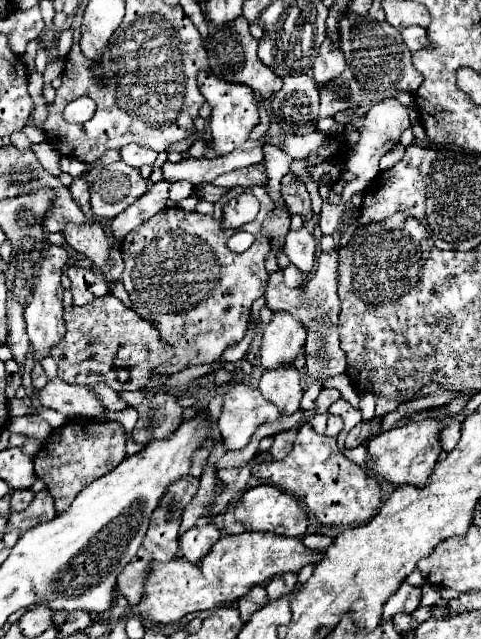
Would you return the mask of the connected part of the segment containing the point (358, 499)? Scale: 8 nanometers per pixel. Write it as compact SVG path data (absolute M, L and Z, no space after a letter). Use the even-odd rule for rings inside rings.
M304 423L298 429L294 447L284 459L254 465L252 477L264 479L282 491L292 493L322 525L356 527L368 523L380 507L380 483L366 469L344 457L342 451L336 451L336 437L316 435L310 423Z

